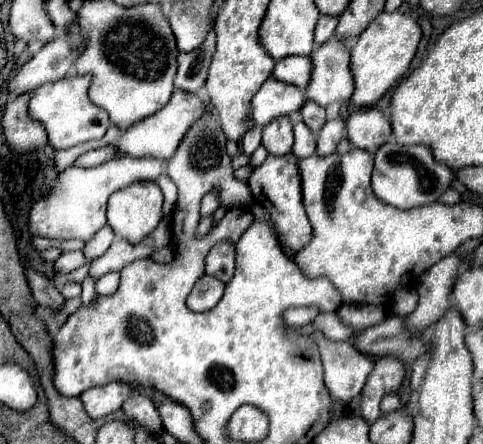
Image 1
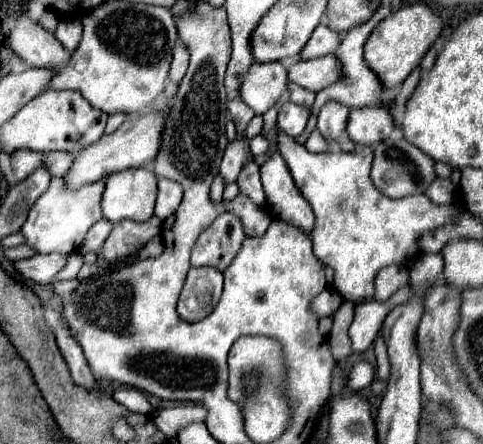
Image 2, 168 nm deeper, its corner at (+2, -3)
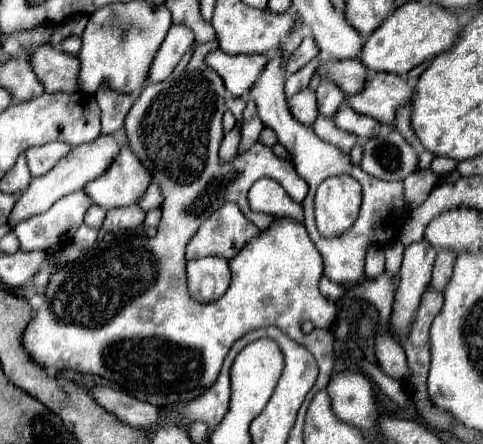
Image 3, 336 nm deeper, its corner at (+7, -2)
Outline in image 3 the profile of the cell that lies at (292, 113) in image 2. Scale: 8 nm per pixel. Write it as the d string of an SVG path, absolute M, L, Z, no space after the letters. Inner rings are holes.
M301 90L301 94L295 94L293 98L289 98L287 104L289 104L293 118L305 126L311 126L315 122L315 118L319 116L315 92L311 92L311 90Z

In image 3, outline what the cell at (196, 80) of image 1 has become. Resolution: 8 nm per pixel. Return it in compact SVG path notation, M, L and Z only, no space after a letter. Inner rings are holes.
M171 26L149 70L149 82L163 82L173 72L173 68L183 58L183 54L191 48L193 42L195 42L193 32L187 26Z

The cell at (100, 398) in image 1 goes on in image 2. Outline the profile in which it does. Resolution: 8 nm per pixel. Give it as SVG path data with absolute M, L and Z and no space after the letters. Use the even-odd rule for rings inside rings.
M118 389L118 391L114 391L112 397L132 413L150 413L152 411L152 405L148 403L146 395L138 389Z

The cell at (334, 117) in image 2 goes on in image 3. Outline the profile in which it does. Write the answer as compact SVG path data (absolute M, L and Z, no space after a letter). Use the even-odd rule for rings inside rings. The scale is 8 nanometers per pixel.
M321 82L317 88L317 106L319 106L319 114L333 118L337 114L337 110L341 108L345 100L345 94L341 94L341 90L337 90L331 82Z

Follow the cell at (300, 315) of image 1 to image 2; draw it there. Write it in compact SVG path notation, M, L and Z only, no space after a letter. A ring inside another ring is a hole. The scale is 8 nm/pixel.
M328 287L322 295L318 295L318 297L314 299L314 303L312 303L314 311L318 313L318 317L328 317L328 315L332 315L340 305L342 305L342 297L340 297L334 289L330 289L330 287Z

